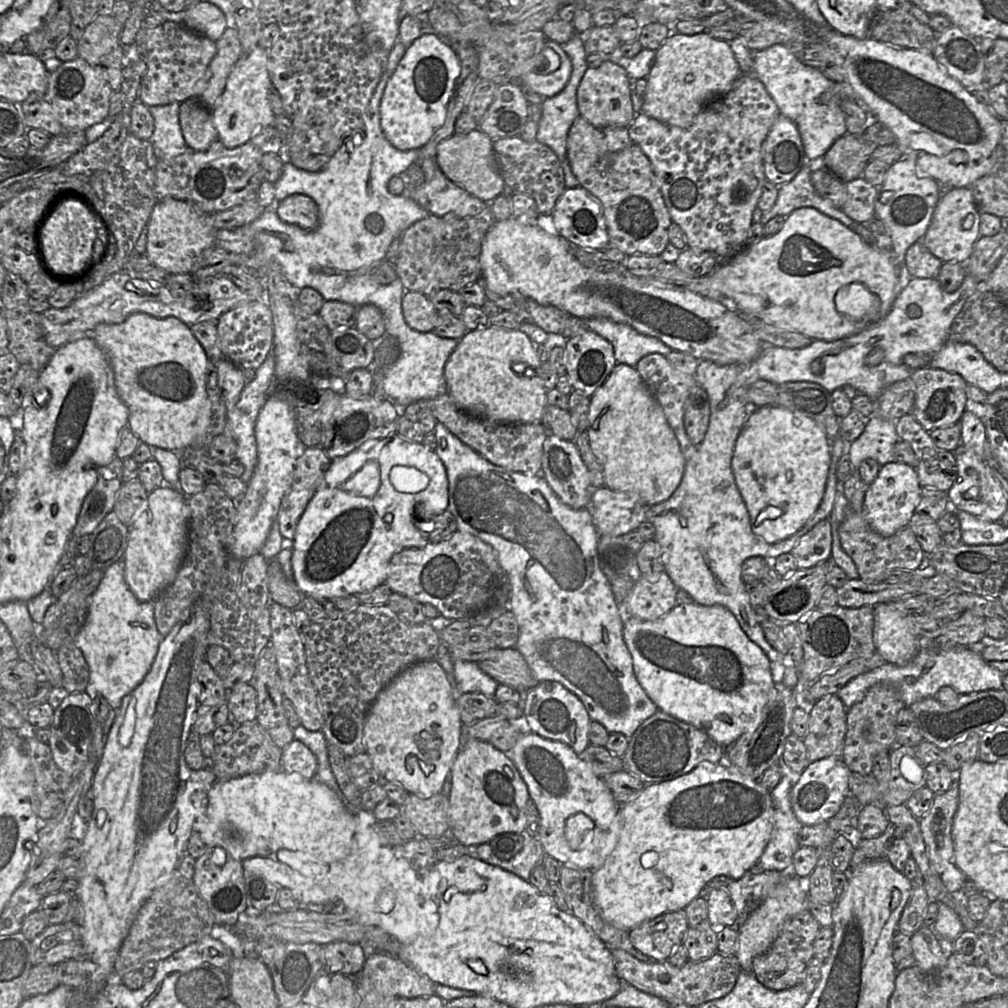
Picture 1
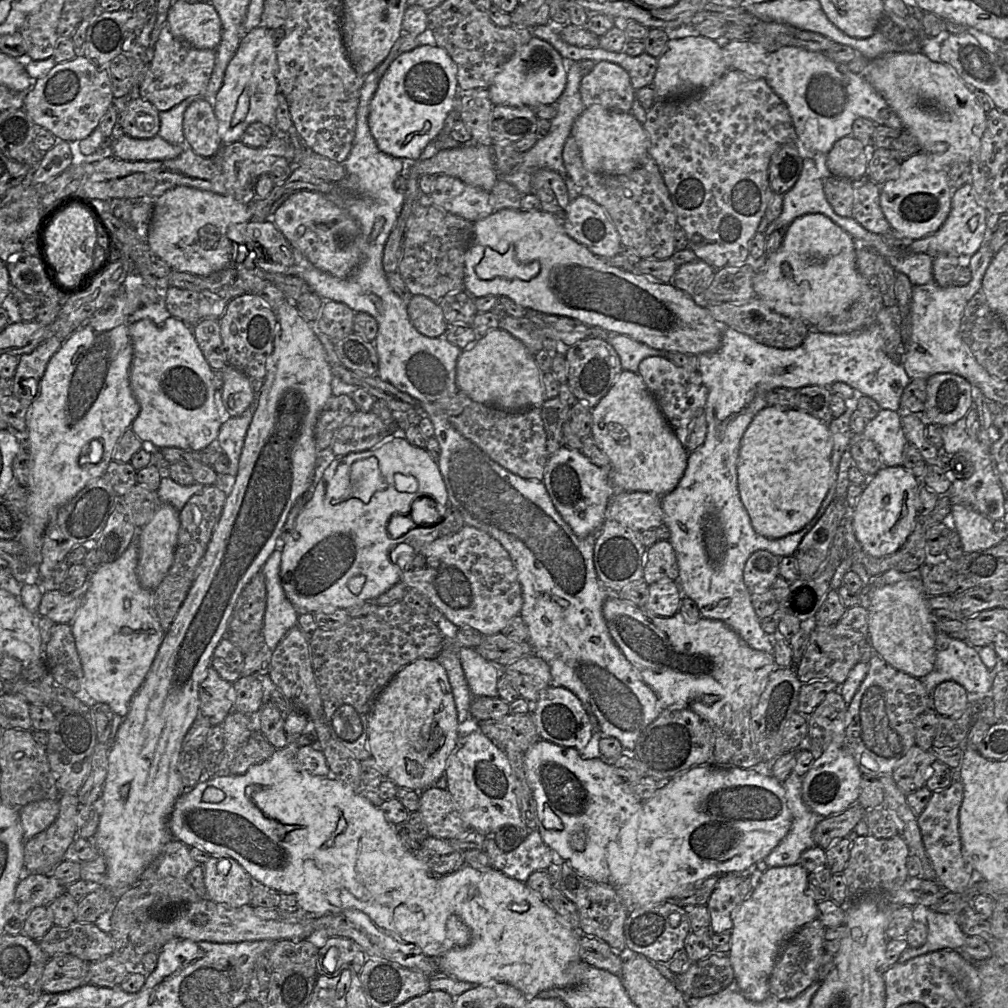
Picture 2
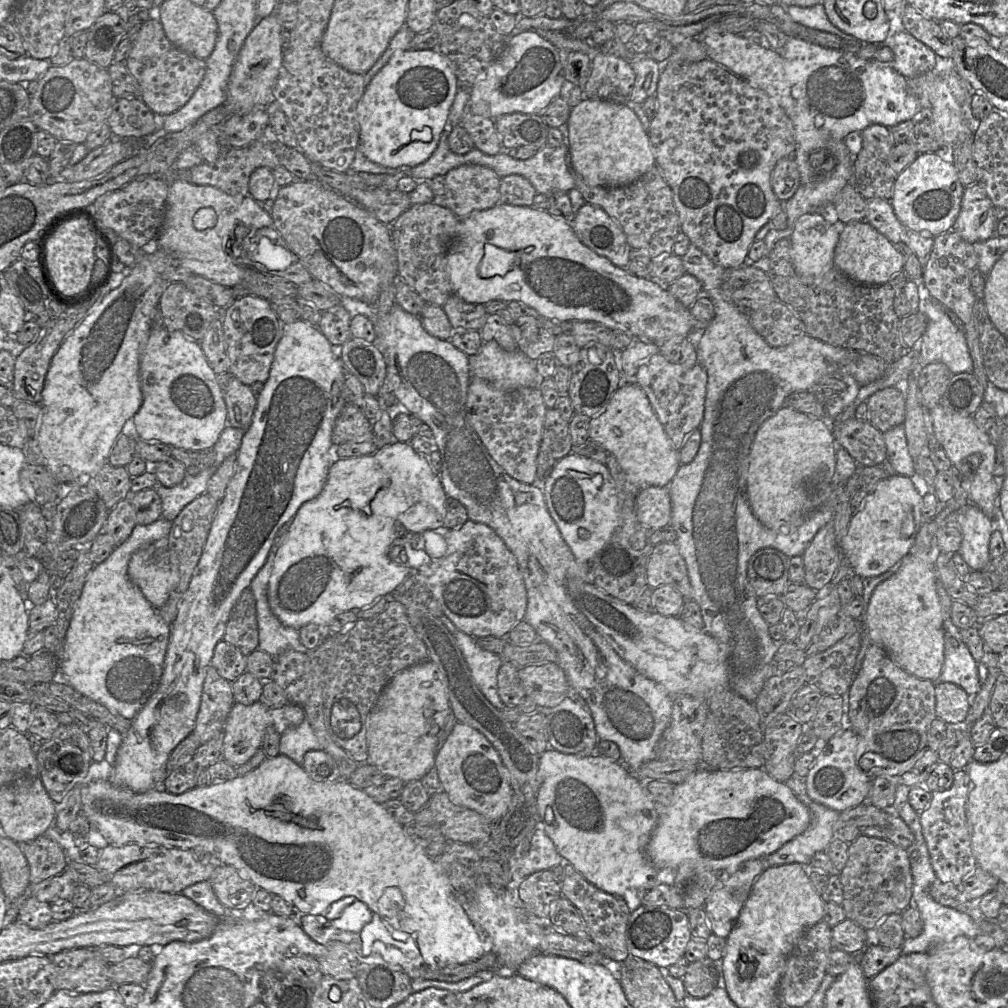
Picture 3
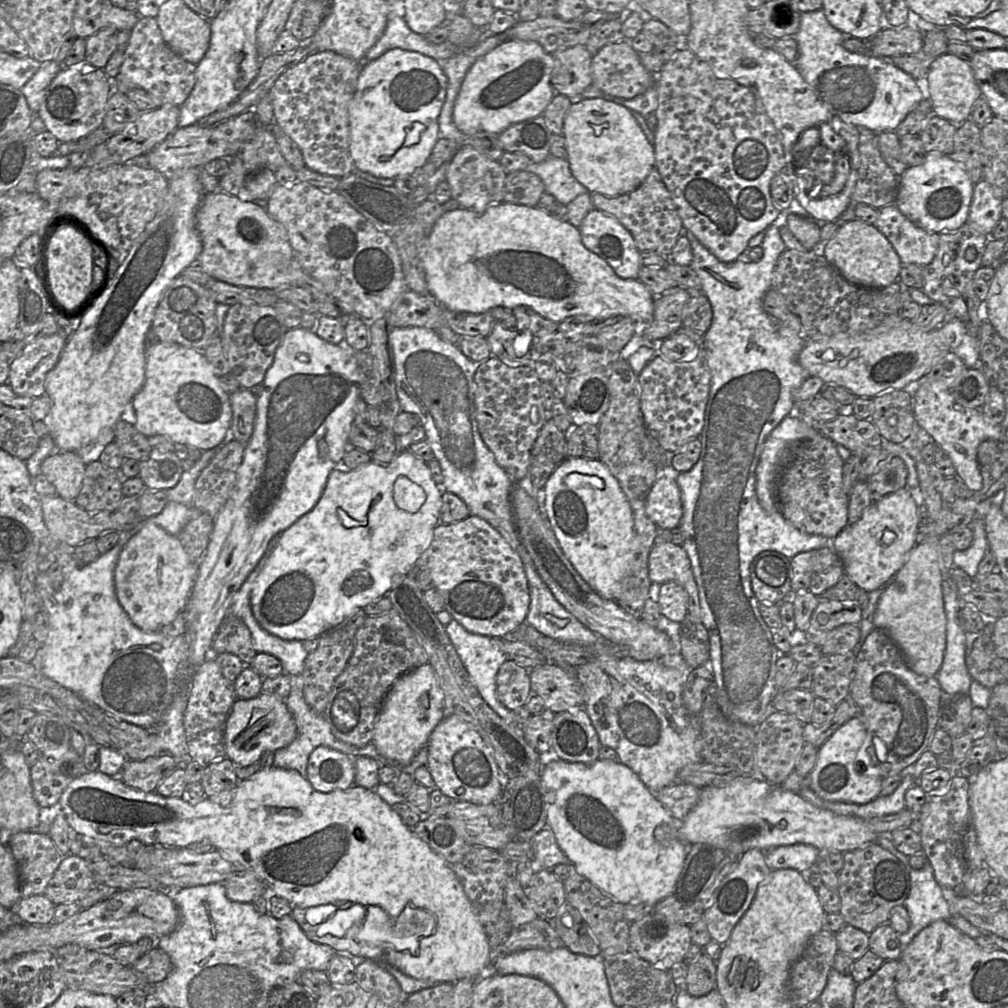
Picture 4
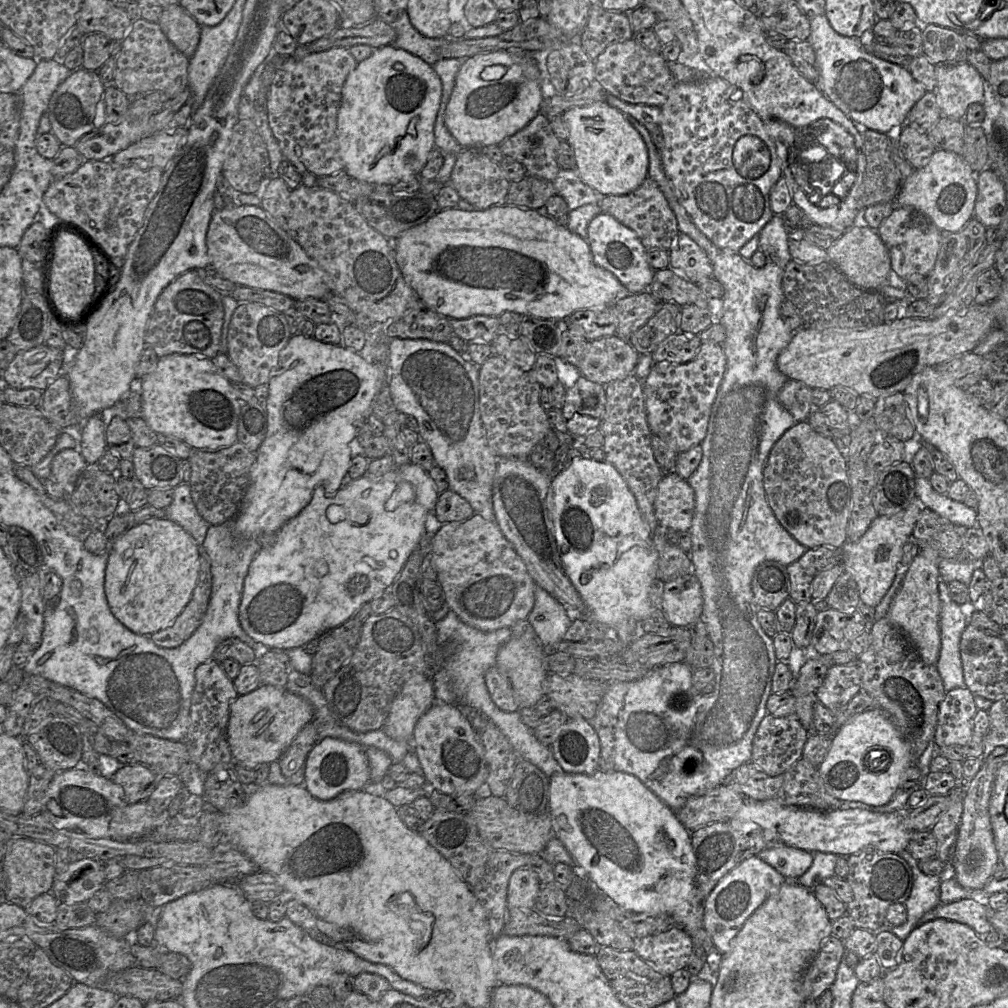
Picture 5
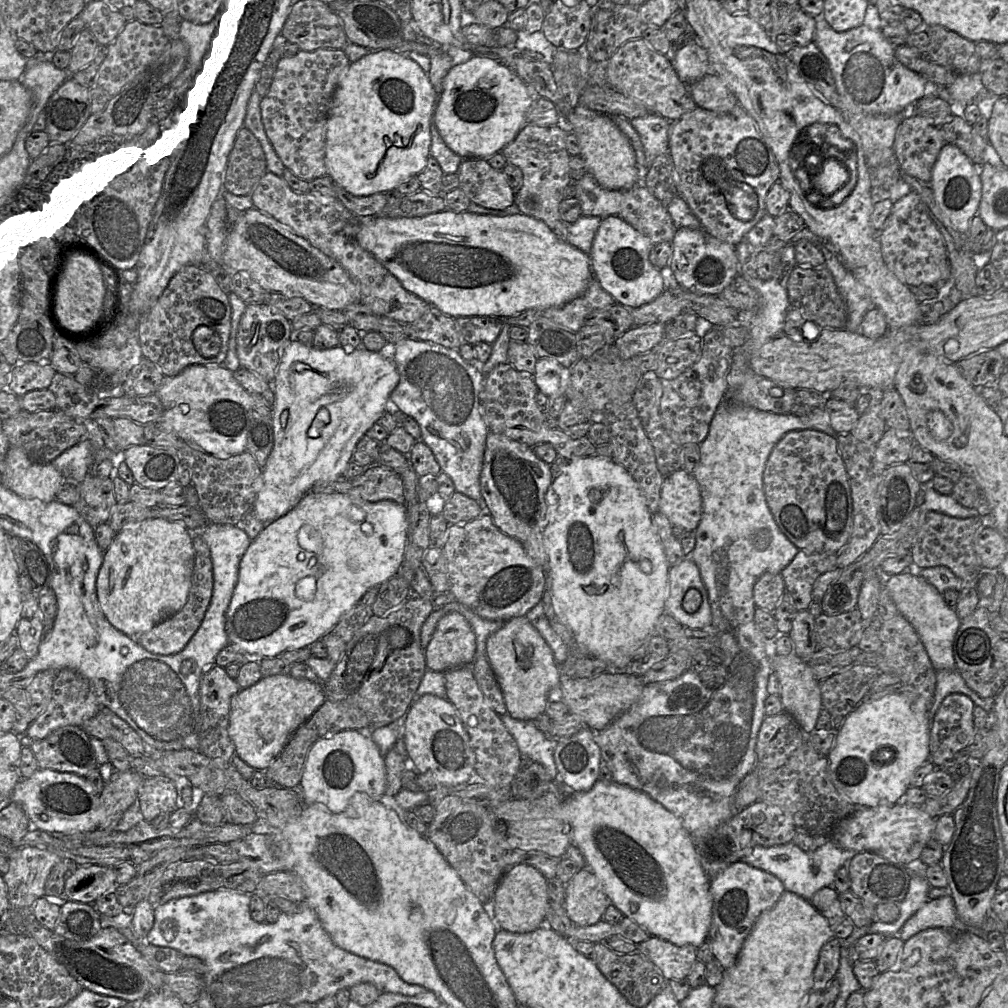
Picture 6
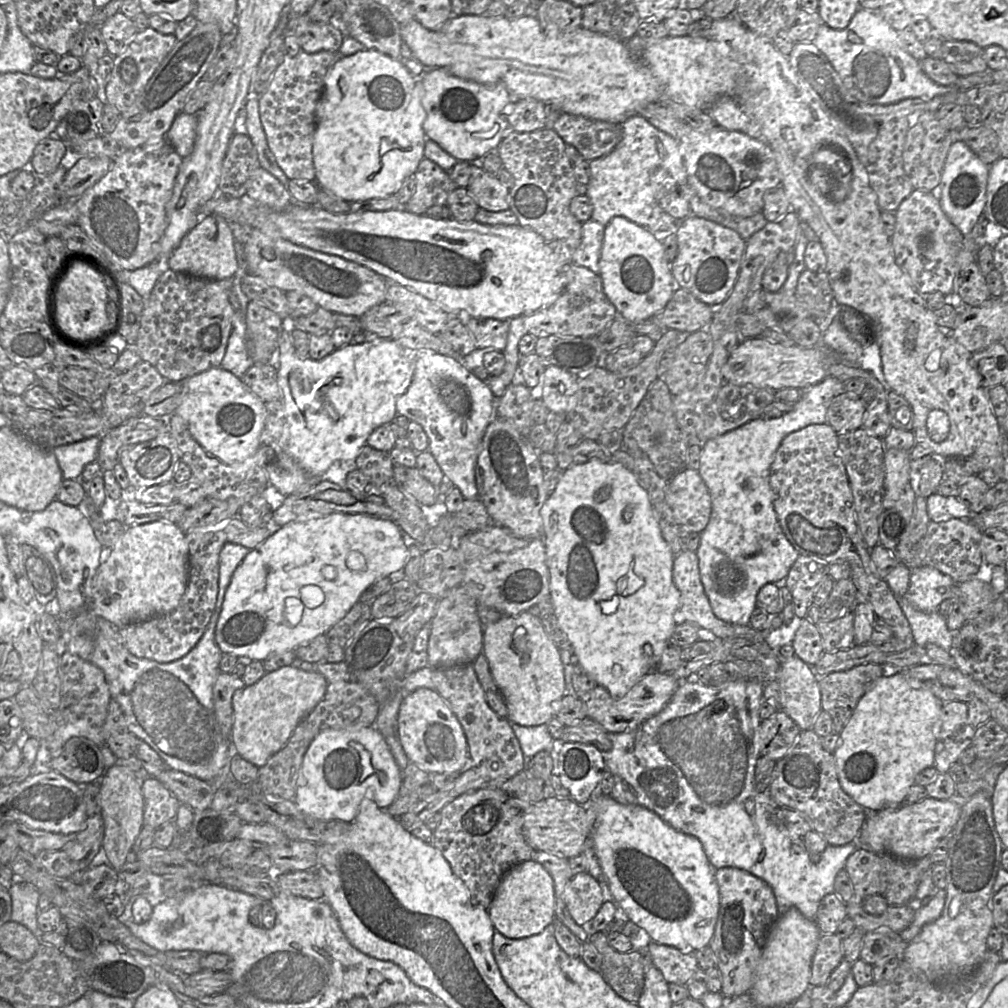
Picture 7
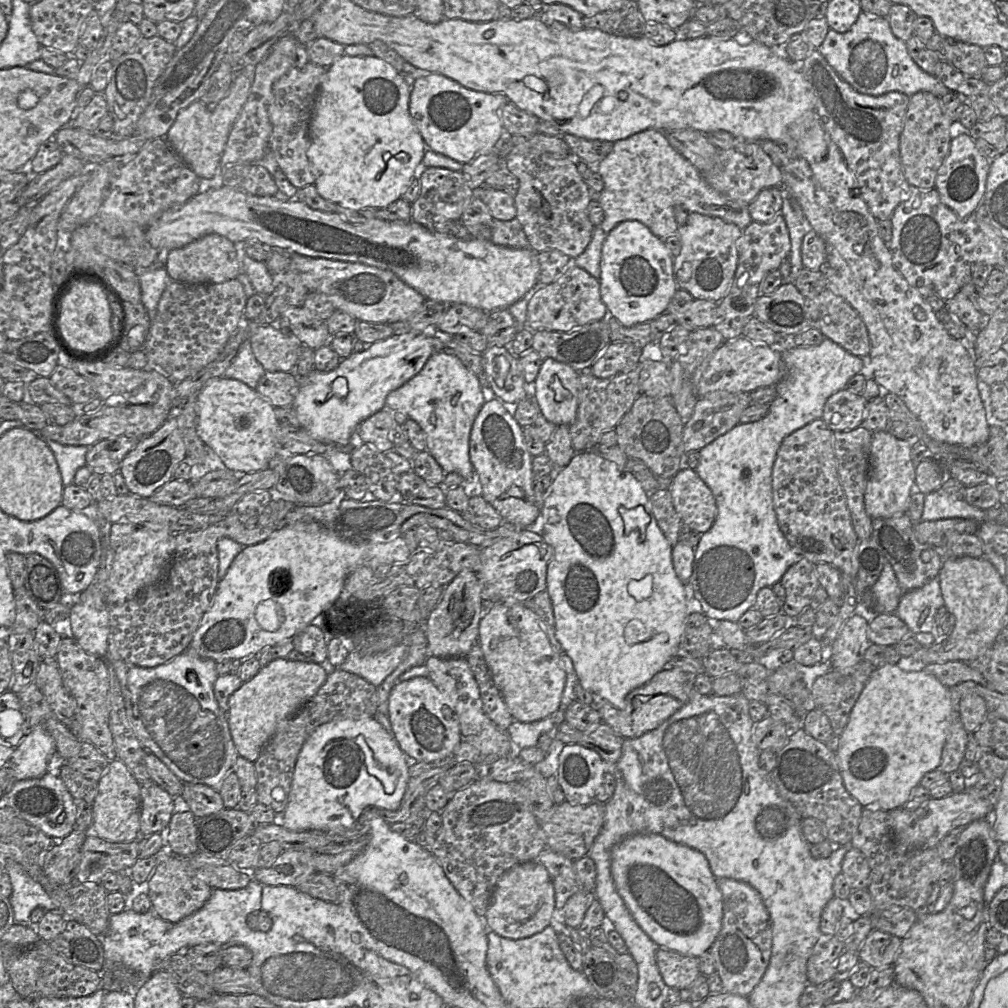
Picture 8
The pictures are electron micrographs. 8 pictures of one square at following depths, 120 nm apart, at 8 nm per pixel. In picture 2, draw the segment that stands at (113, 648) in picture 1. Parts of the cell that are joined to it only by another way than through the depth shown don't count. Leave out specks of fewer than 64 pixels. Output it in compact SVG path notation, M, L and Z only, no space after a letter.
M135 537L115 561L101 564L91 573L82 604L71 622L72 634L83 670L84 697L93 703L107 704L115 715L124 718L130 703L142 686L166 632L153 605L153 591L144 589L138 580L139 541Z

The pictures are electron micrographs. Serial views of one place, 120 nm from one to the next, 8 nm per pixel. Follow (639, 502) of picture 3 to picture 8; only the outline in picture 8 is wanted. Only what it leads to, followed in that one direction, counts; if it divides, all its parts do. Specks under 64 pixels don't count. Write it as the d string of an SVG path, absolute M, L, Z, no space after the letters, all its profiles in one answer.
M680 469L665 487L669 489L682 524L698 534L712 527L717 516L716 500L694 469Z

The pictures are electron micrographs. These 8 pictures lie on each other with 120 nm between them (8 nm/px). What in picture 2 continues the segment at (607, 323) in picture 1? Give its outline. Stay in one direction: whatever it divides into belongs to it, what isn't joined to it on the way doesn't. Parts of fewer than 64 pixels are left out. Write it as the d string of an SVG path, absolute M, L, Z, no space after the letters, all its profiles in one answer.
M610 332L607 341L620 359L622 371L637 373L640 362L647 357L664 357L667 351L656 350L627 336Z

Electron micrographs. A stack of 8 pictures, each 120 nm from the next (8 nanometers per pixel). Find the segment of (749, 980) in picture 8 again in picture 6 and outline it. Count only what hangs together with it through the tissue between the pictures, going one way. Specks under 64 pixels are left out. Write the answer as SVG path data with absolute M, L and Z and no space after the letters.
M741 860L729 865L710 880L713 906L709 941L714 958L723 969L728 969L735 964L743 943L758 917L776 904L785 887L773 874L752 867Z

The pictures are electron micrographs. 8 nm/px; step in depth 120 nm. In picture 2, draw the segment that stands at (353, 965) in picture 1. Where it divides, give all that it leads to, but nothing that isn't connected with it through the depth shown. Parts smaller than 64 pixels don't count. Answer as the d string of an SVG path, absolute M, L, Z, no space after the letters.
M330 937L318 949L317 975L336 975L346 968L359 975L365 959L365 952L353 940Z

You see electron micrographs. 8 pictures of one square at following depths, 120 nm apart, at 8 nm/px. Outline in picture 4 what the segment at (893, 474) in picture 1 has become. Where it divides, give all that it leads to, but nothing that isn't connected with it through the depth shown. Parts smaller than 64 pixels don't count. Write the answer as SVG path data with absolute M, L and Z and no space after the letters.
M909 488L900 489L872 502L858 521L848 524L831 541L831 547L840 558L844 573L867 593L878 589L895 577L916 545L918 506Z

